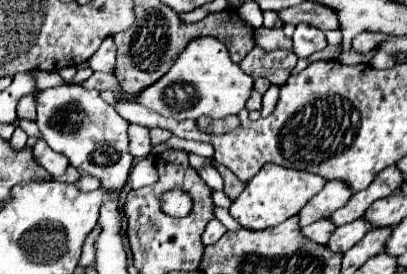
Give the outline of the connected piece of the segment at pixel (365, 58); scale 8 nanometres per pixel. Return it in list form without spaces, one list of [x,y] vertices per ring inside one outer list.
[[[378,48],[374,49],[370,53],[366,55],[362,55],[359,53],[356,53],[353,49],[350,49],[347,52],[341,53],[340,55],[340,62],[347,64],[347,65],[356,65],[360,63],[368,64],[371,60],[371,58],[376,54]]]

